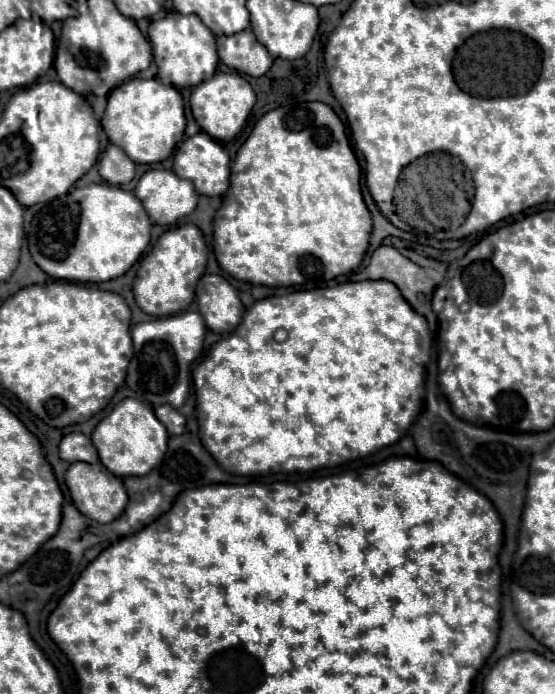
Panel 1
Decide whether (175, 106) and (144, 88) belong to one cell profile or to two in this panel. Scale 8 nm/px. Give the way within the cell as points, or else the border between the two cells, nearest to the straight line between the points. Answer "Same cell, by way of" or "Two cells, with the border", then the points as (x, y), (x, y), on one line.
Same cell, by way of (172, 96), (154, 99)

